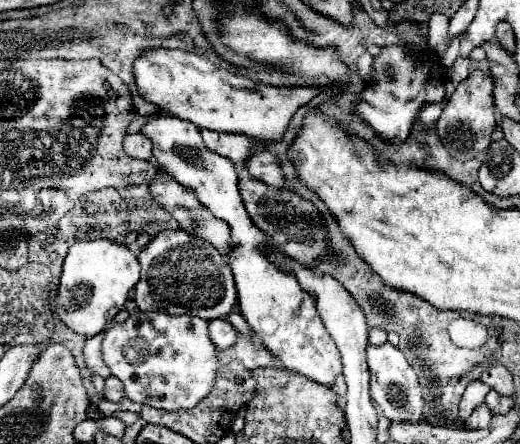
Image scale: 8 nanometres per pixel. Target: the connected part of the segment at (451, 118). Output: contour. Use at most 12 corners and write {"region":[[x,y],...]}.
{"region":[[475,69],[449,97],[437,133],[451,157],[489,147],[493,77]]}

